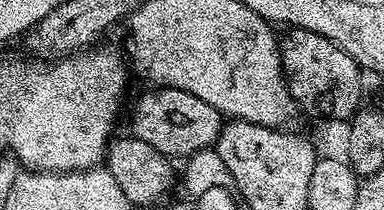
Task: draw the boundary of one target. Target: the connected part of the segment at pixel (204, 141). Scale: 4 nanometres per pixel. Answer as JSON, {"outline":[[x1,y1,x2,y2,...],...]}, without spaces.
{"outline":[[156,86,151,90,153,92,142,93,132,108,131,135,169,158,189,158,195,152,215,145,220,136,222,117,210,102,202,102,202,98,194,98,194,94,177,88]]}

